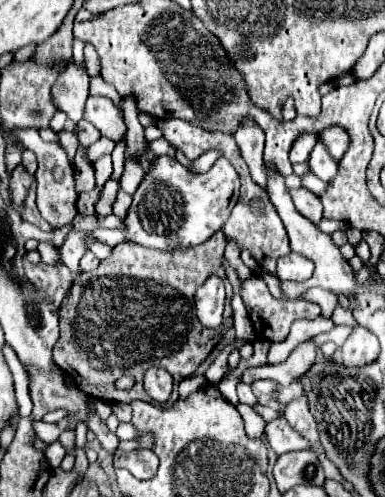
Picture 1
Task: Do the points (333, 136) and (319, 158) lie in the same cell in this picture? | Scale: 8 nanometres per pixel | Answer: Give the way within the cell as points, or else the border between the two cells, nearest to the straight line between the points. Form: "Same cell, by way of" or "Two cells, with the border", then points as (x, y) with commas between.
Two cells, with the border (318, 139), (324, 144), (330, 157), (337, 162)

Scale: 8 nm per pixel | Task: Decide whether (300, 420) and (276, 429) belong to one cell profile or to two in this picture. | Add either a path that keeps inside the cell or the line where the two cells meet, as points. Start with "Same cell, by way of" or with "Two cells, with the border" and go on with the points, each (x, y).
Two cells, with the border (284, 414), (286, 421), (288, 421), (288, 423), (290, 423), (290, 425), (306, 441), (310, 442), (311, 450)

